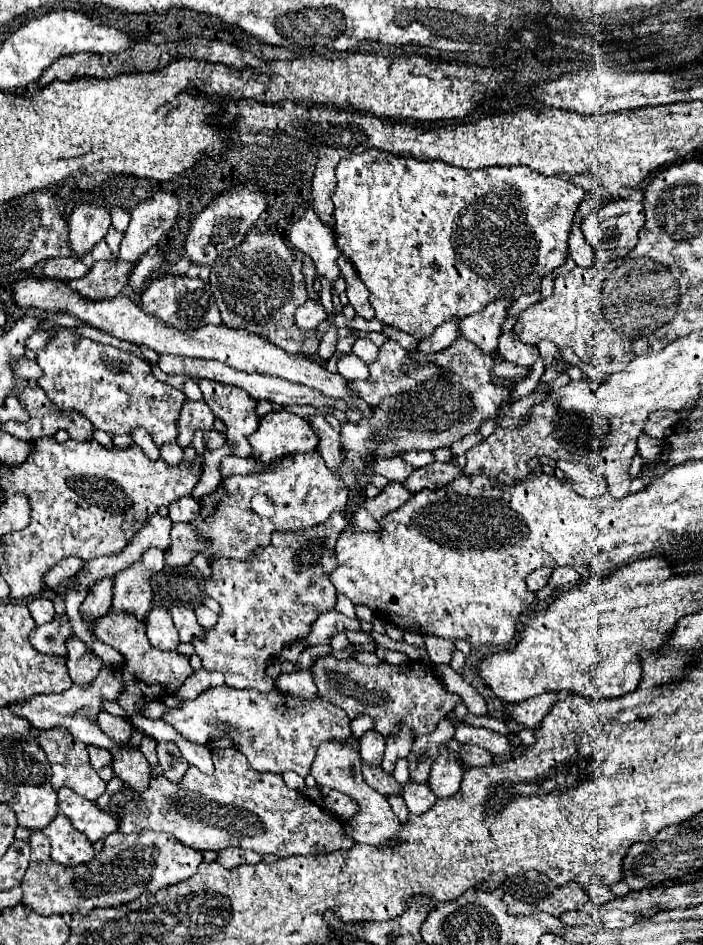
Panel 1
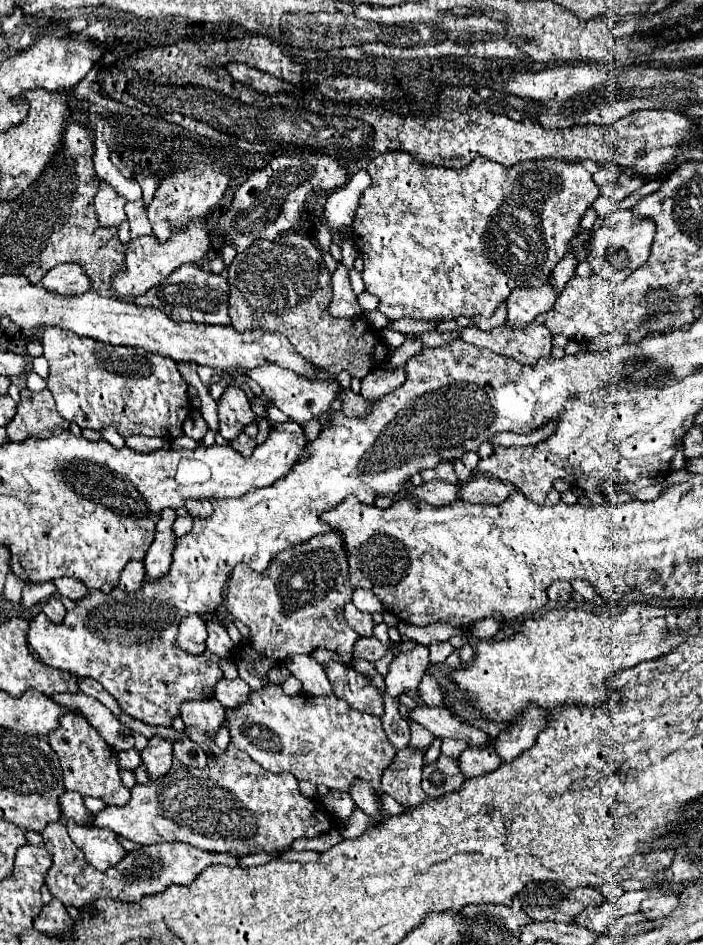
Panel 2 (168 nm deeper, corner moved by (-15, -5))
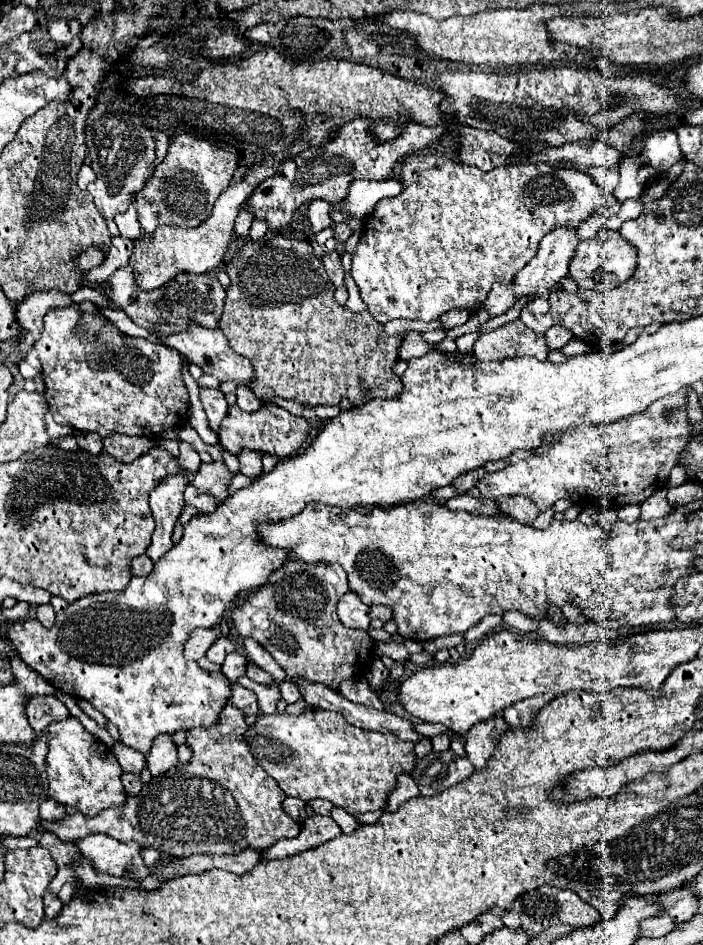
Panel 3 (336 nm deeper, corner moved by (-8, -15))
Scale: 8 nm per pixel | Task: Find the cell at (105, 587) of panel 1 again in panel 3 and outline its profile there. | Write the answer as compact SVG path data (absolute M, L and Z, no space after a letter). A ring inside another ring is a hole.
M136 556L134 560L132 560L132 576L148 576L150 572L152 572L152 562L150 562L150 558L148 556Z

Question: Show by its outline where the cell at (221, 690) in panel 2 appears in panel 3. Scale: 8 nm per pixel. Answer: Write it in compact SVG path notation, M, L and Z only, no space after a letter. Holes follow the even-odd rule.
M234 684L234 686L232 686L232 696L228 698L228 704L240 708L244 714L258 714L258 712L260 712L254 692L246 690L246 688L240 686L240 684Z

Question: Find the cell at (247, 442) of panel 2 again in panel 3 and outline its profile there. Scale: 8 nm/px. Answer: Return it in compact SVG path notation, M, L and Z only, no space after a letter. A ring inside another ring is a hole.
M244 450L238 454L238 462L240 462L240 472L246 476L258 476L262 472L262 458L258 452L252 450Z

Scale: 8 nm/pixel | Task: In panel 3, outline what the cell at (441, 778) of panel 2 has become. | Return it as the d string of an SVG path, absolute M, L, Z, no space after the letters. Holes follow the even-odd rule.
M450 750L446 752L430 752L424 760L420 760L412 772L414 782L420 788L422 796L436 796L454 784L460 784L474 772L474 766L460 756L454 756Z

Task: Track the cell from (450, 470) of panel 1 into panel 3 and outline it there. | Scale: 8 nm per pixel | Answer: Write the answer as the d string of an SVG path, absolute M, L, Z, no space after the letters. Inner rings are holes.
M504 496L504 498L498 498L496 504L500 504L502 512L506 512L526 524L538 516L538 508L524 496Z

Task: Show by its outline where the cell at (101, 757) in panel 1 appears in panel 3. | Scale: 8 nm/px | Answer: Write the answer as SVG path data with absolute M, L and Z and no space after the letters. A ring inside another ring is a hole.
M116 742L116 744L112 746L112 754L116 756L116 760L118 760L118 764L122 766L124 772L140 774L142 768L146 766L146 758L144 758L144 754L136 752L134 748L128 748L128 746L120 744L120 742Z

